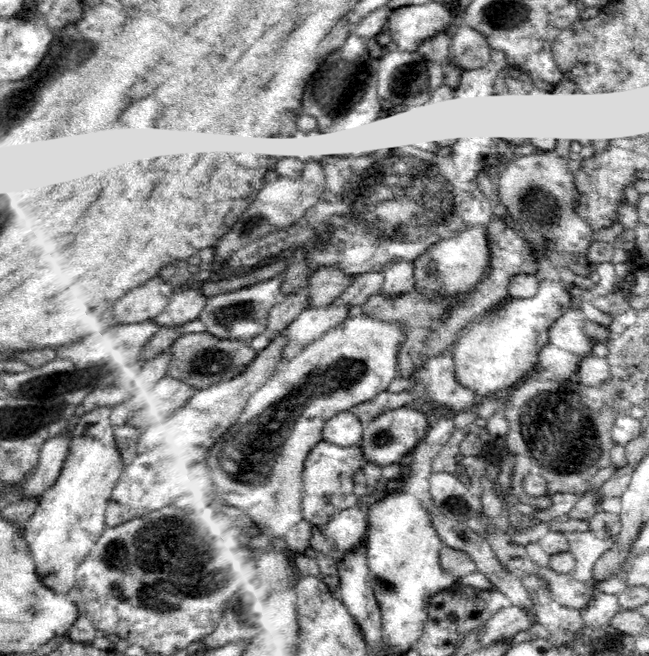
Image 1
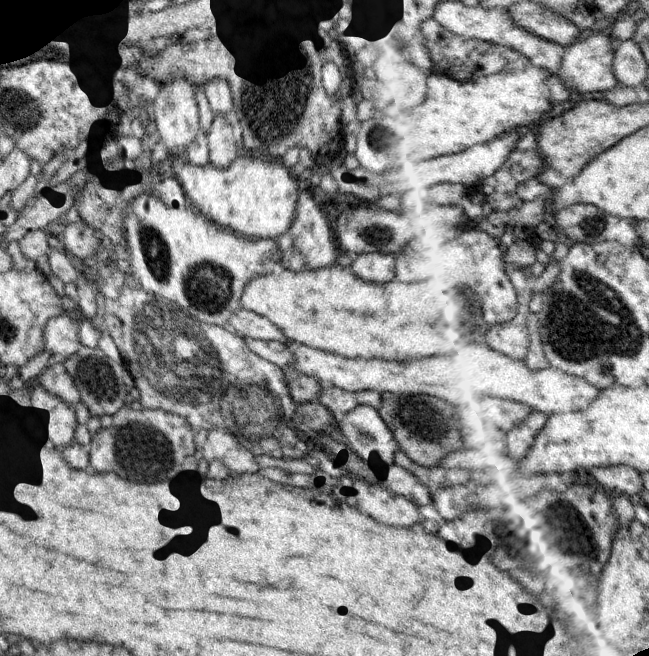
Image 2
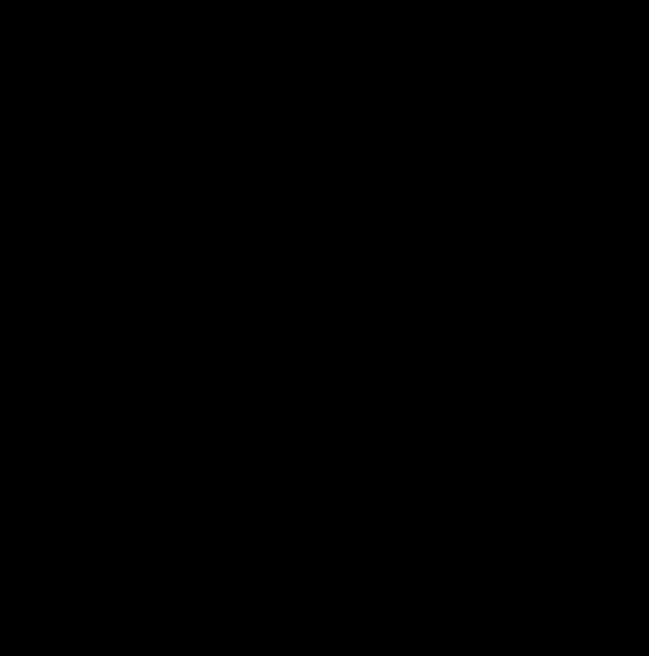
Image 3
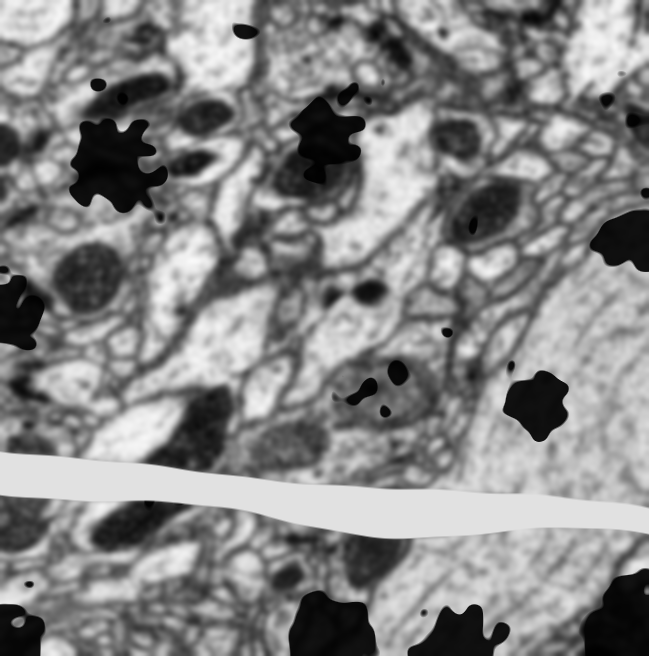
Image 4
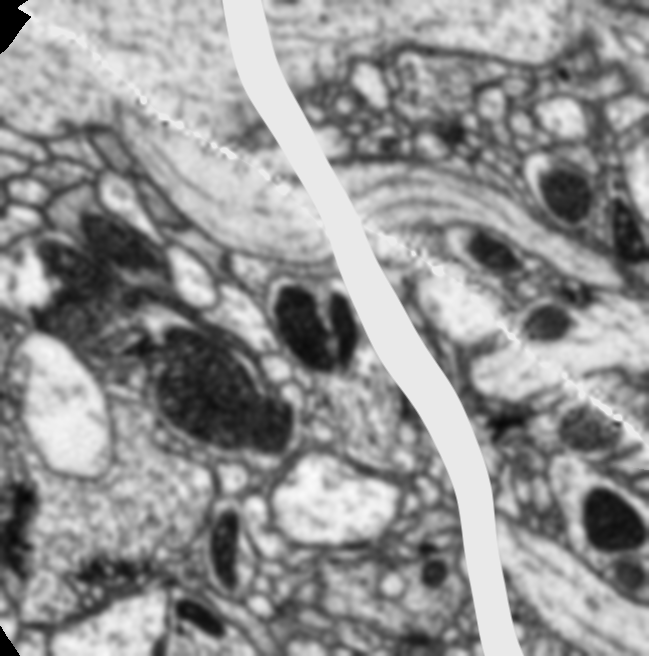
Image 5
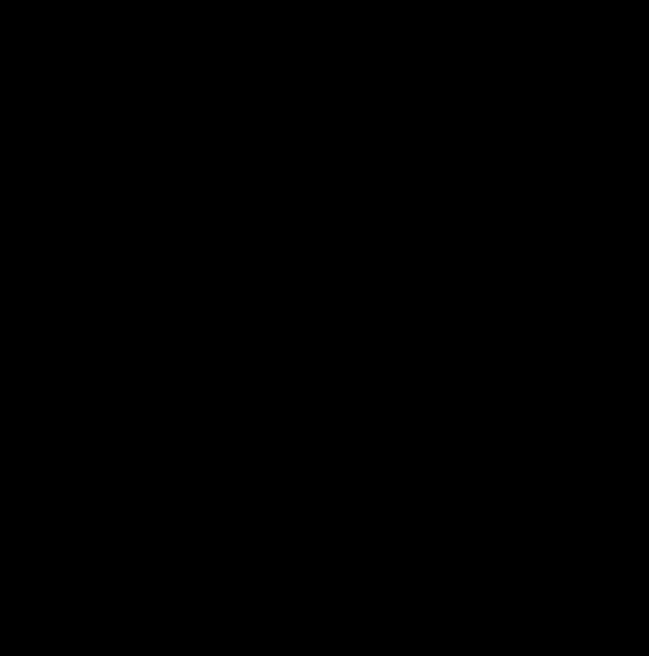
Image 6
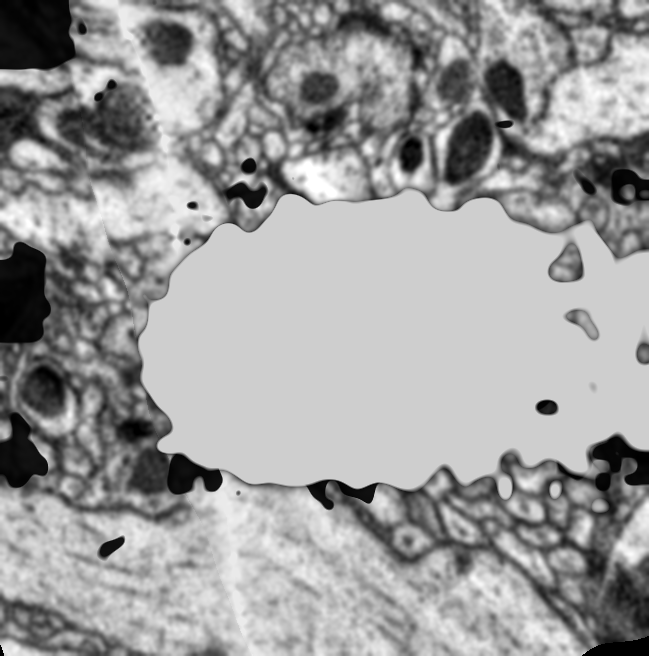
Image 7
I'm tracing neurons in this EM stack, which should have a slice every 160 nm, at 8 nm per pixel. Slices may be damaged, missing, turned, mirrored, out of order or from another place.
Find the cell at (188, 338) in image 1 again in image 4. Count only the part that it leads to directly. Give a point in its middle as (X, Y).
(496, 211)

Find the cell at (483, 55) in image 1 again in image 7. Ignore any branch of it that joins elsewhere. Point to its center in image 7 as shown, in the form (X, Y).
(123, 335)

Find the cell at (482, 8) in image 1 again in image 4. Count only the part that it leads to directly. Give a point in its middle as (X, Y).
(220, 640)

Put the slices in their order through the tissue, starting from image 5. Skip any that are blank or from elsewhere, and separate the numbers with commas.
5, 7, 4, 2, 1

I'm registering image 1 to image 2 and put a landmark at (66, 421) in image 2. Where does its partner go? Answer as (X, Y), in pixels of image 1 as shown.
(401, 24)

